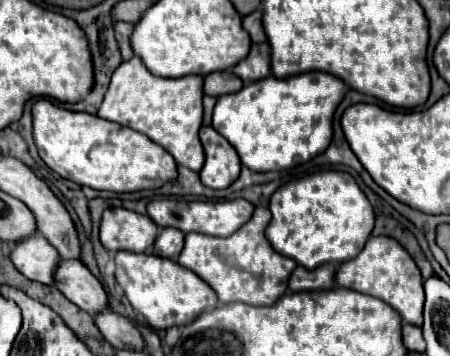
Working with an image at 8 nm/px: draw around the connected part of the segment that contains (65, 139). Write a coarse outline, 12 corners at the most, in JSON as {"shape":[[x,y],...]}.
{"shape":[[37,100],[41,160],[95,190],[175,178],[169,152],[127,126]]}

